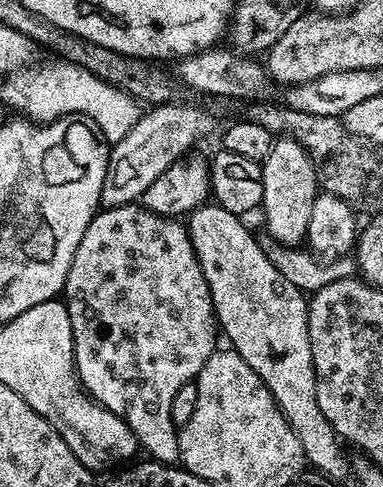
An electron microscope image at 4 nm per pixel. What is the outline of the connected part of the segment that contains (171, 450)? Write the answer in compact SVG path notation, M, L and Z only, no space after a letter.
M138 202L95 212L88 230L84 230L84 238L80 238L80 246L76 246L76 254L72 258L72 266L66 275L64 289L64 297L66 296L64 309L68 312L68 318L71 319L74 363L82 375L81 387L108 411L120 413L122 419L126 420L127 425L133 430L139 445L143 449L147 448L154 455L151 457L158 462L178 460L178 432L172 422L172 398L176 398L176 390L180 390L180 386L191 383L200 374L206 359L216 350L212 334L212 305L208 282L205 281L201 267L198 265L187 231L181 225L179 227L177 223L179 223L177 219L159 216L157 212L151 212L149 208Z

